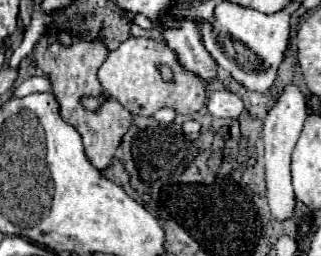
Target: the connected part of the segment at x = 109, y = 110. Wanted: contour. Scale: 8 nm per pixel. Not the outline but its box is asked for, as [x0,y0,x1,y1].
[33,39,131,171]

